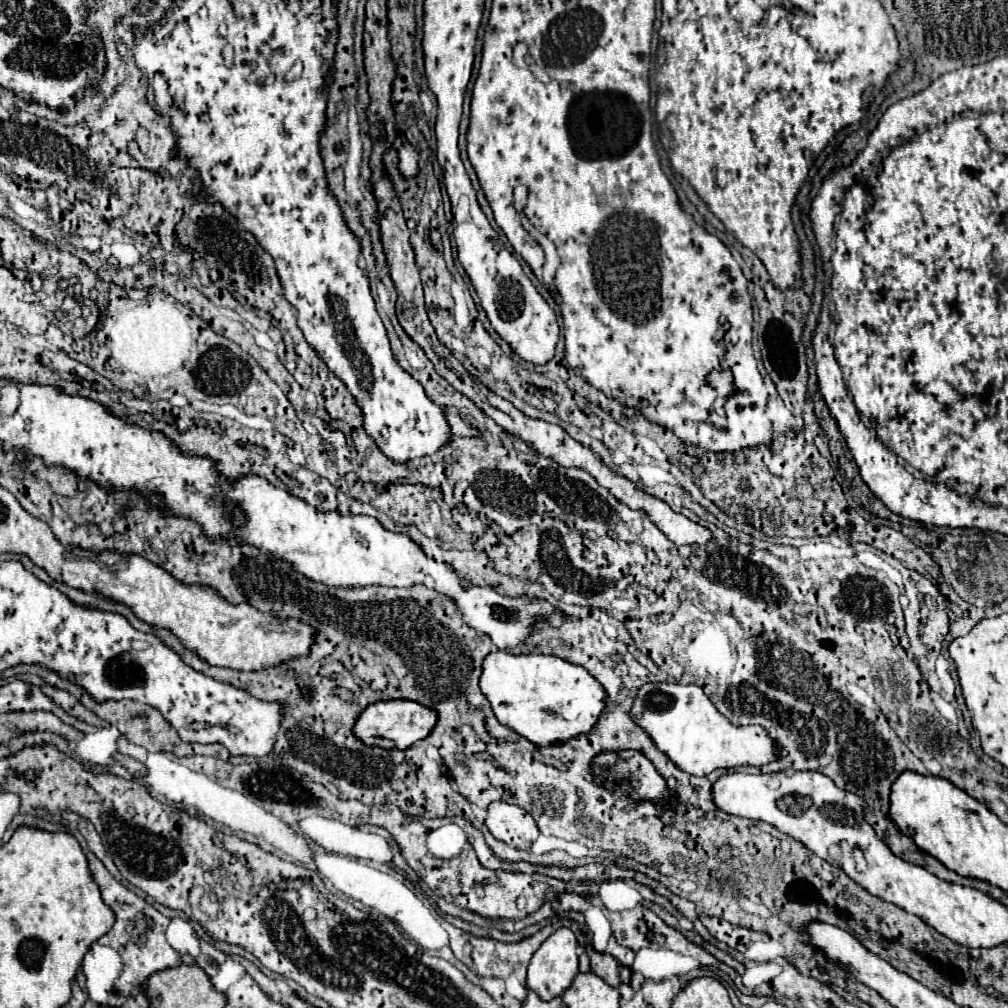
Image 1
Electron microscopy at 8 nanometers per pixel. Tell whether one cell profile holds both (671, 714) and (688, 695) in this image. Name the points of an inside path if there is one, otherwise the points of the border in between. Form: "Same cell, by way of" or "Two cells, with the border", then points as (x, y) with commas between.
Same cell, by way of (680, 706)

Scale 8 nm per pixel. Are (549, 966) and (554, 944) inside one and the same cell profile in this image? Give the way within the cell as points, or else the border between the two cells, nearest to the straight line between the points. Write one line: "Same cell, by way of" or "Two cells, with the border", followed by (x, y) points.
Same cell, by way of (552, 955)

